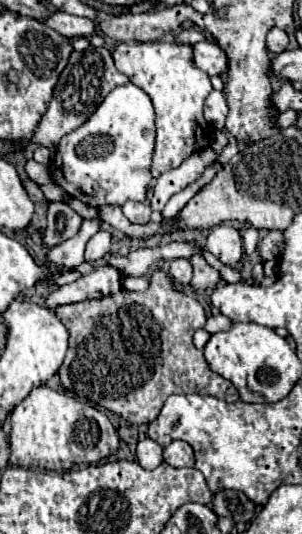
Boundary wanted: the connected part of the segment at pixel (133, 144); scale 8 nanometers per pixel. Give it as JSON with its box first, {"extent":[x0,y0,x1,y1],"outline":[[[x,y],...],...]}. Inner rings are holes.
{"extent":[50,83,155,207],"outline":[[[134,83],[114,87],[84,125],[80,125],[72,133],[66,133],[60,139],[60,147],[56,149],[56,159],[50,167],[56,185],[68,191],[70,197],[80,199],[90,207],[98,207],[104,203],[124,205],[130,199],[144,201],[148,183],[152,181],[150,163],[155,147],[155,117],[152,101],[140,87],[136,87]]]}

